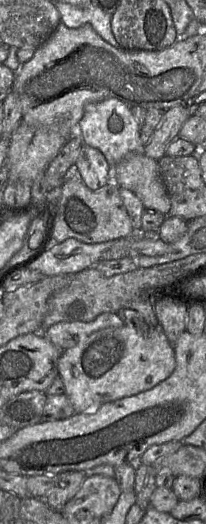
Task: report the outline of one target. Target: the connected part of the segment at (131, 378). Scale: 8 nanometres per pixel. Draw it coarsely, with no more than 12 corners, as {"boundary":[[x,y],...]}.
{"boundary":[[160,324],[96,331],[57,362],[76,413],[175,367]]}

